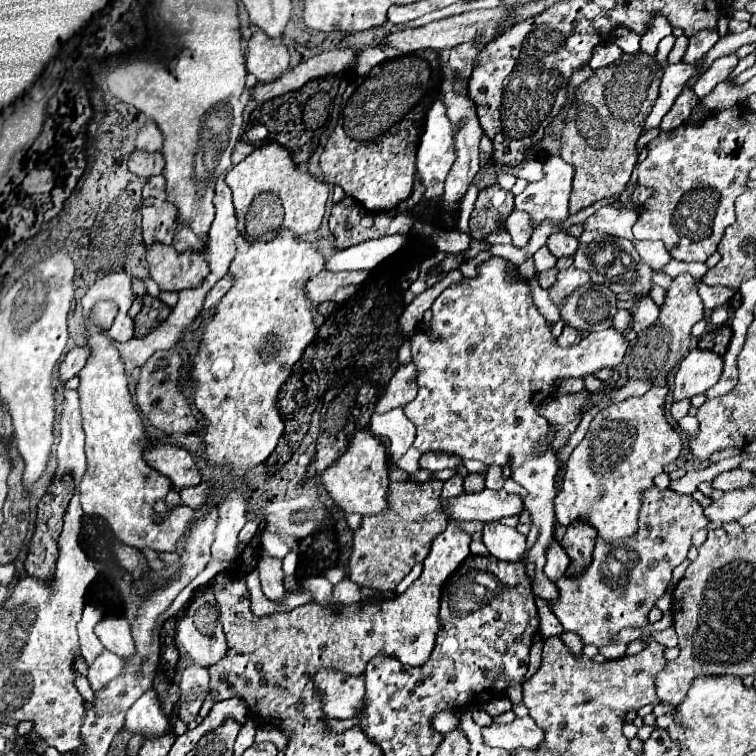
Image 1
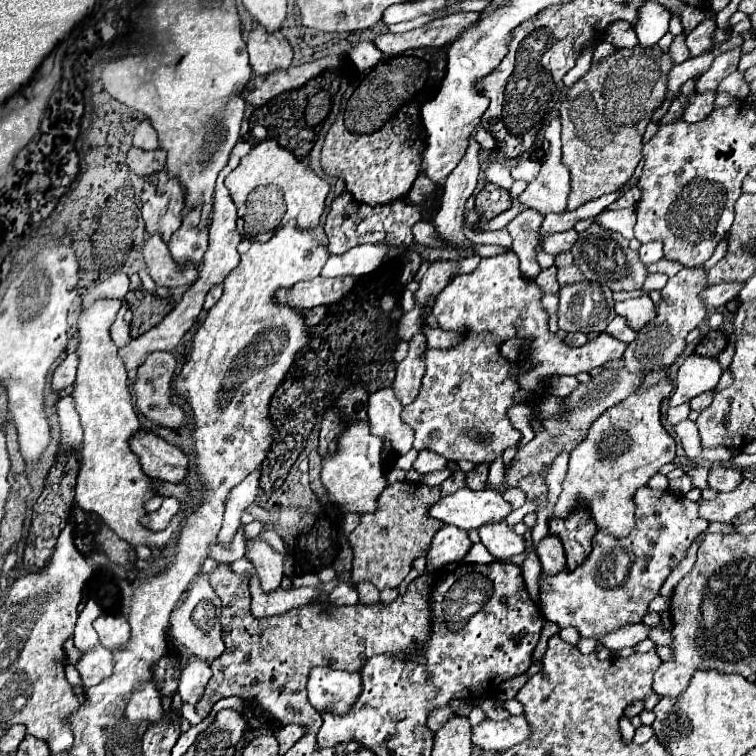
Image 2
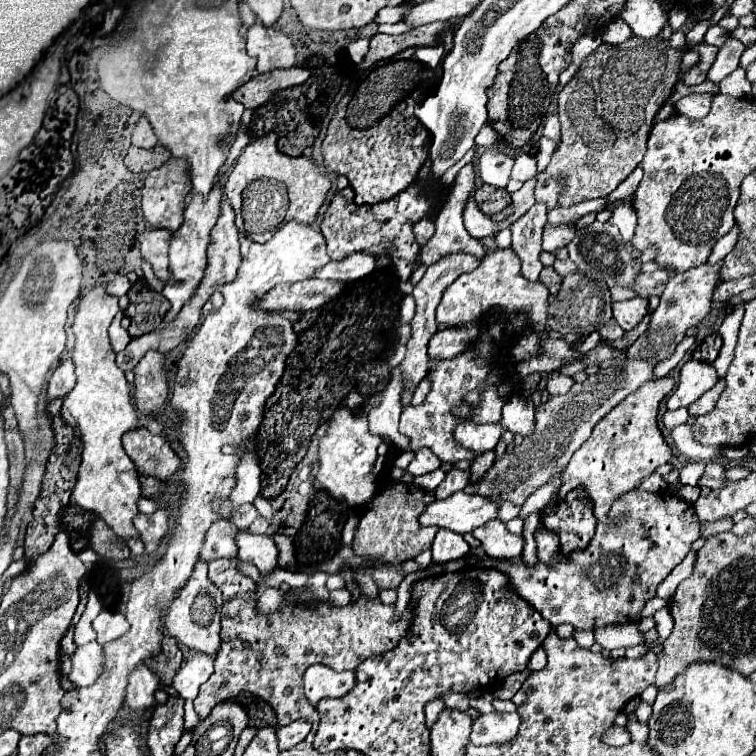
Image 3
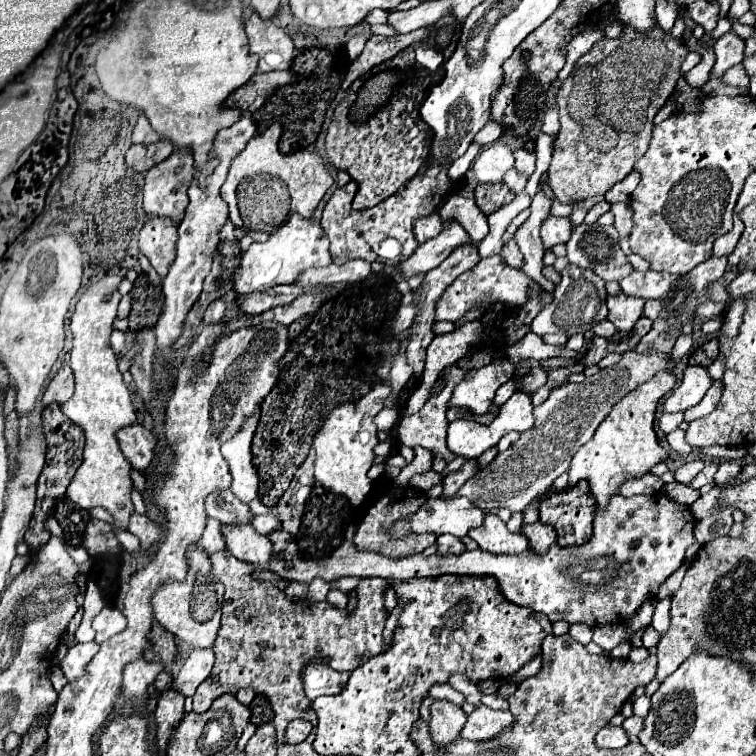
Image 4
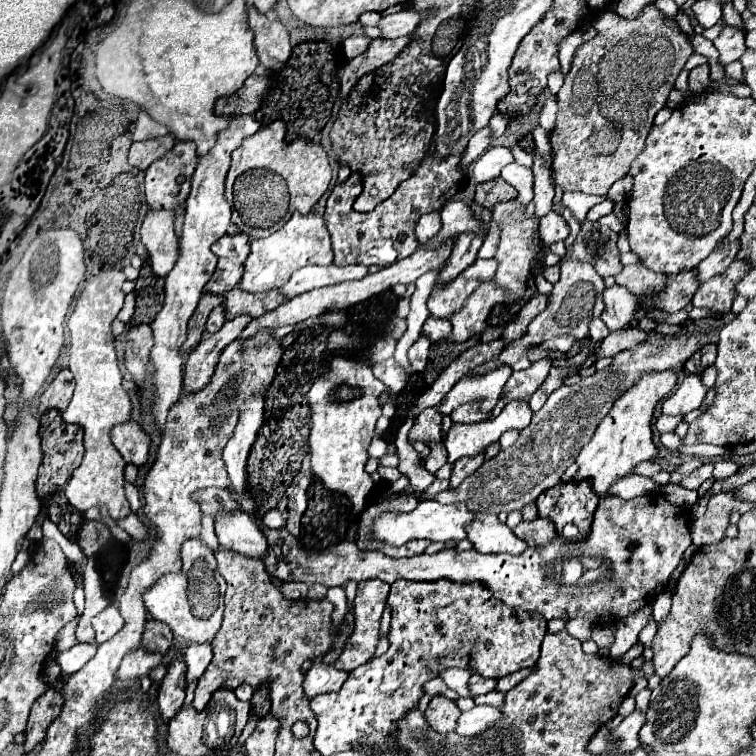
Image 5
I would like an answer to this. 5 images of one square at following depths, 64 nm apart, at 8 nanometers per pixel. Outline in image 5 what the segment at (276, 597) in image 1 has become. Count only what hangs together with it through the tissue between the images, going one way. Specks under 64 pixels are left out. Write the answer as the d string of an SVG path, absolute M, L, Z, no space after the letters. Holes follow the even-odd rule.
M246 512L218 514L216 518L216 536L220 546L226 550L236 550L246 558L264 558L268 550L268 542L260 528Z

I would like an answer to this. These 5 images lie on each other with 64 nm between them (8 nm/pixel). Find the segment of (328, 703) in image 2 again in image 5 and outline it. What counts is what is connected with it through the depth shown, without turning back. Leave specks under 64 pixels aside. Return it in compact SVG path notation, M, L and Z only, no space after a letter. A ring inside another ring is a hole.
M312 664L310 670L304 674L304 694L308 698L314 698L318 694L328 694L328 692L338 692L342 684L346 682L348 672L336 670L334 666L324 666Z

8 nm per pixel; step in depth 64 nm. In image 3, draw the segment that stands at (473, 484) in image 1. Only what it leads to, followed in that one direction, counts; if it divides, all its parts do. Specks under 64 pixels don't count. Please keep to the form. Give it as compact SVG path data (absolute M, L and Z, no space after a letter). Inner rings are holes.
M490 450L490 452L486 452L486 454L480 454L478 458L474 458L474 460L472 460L472 466L470 466L470 480L472 480L472 482L482 480L484 474L492 468L494 458L496 458L494 450Z

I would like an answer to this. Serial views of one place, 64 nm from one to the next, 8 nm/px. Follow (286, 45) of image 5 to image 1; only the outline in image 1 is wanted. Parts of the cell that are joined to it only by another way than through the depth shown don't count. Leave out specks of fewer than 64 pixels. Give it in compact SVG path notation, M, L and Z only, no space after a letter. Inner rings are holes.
M254 32L248 42L246 66L258 82L272 82L288 68L288 50L282 40L272 40L264 32Z

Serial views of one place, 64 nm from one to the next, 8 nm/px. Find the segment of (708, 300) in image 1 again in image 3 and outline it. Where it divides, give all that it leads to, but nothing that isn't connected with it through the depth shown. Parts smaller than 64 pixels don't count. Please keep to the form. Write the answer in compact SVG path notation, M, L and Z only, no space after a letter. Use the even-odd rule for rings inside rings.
M740 278L740 280L730 280L730 282L720 282L712 294L712 302L728 302L730 298L738 296L740 292L748 290L752 286L752 278Z

